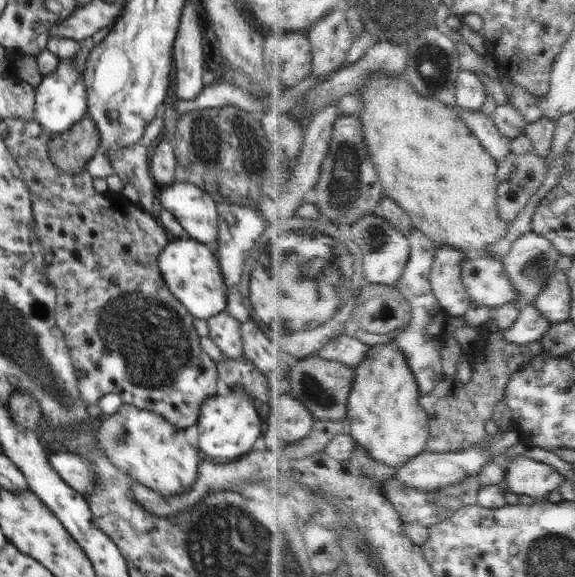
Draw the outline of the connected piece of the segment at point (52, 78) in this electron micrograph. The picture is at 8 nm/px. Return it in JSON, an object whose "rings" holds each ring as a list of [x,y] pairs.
{"rings":[[[69,58],[59,59],[58,67],[51,74],[43,76],[41,82],[34,87],[34,98],[35,121],[41,124],[52,139],[69,131],[73,124],[88,113],[84,76],[74,68]]]}

